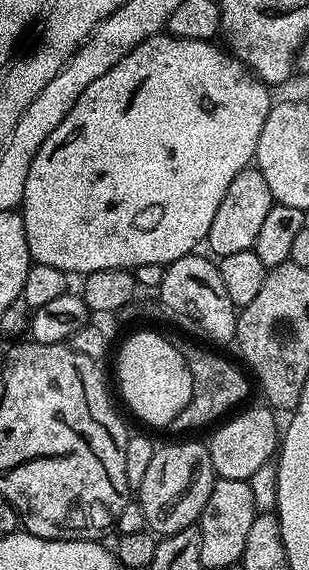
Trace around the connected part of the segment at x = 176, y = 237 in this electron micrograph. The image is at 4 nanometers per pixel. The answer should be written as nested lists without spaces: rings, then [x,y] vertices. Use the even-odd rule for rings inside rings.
[[[161,32],[138,44],[106,76],[98,76],[86,92],[78,96],[78,104],[66,112],[66,120],[46,136],[46,144],[38,148],[38,156],[30,164],[30,176],[26,176],[22,215],[25,222],[26,244],[29,245],[29,256],[33,263],[49,265],[71,272],[73,275],[87,276],[96,270],[119,271],[119,266],[135,268],[142,264],[158,264],[167,266],[169,262],[193,253],[196,246],[207,239],[210,224],[214,224],[214,212],[218,212],[218,204],[222,204],[222,196],[226,196],[226,188],[230,188],[230,180],[238,176],[238,172],[249,169],[256,157],[258,136],[262,136],[262,124],[266,124],[266,116],[272,111],[274,98],[268,95],[269,87],[261,82],[244,63],[233,56],[227,49],[212,42],[202,40],[182,40],[172,34]]]

